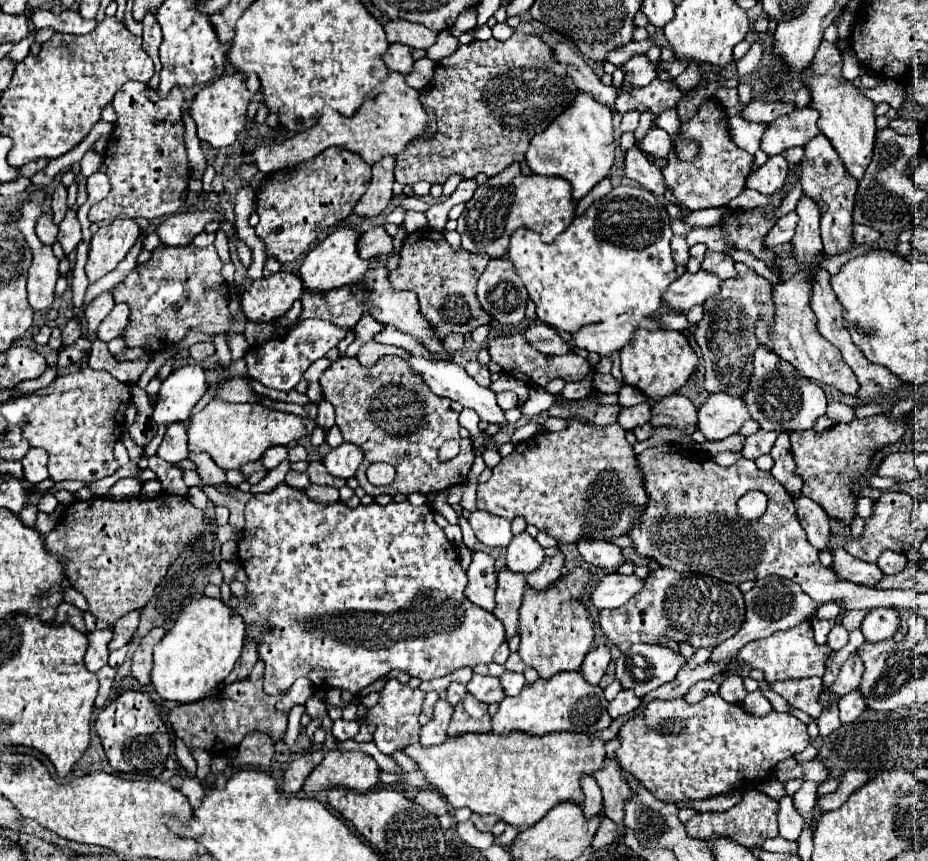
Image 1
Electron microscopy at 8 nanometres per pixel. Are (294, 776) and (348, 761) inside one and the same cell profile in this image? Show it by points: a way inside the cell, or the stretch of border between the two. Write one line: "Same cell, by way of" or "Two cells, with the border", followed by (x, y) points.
Two cells, with the border (302, 789), (306, 778), (324, 759), (325, 749)

